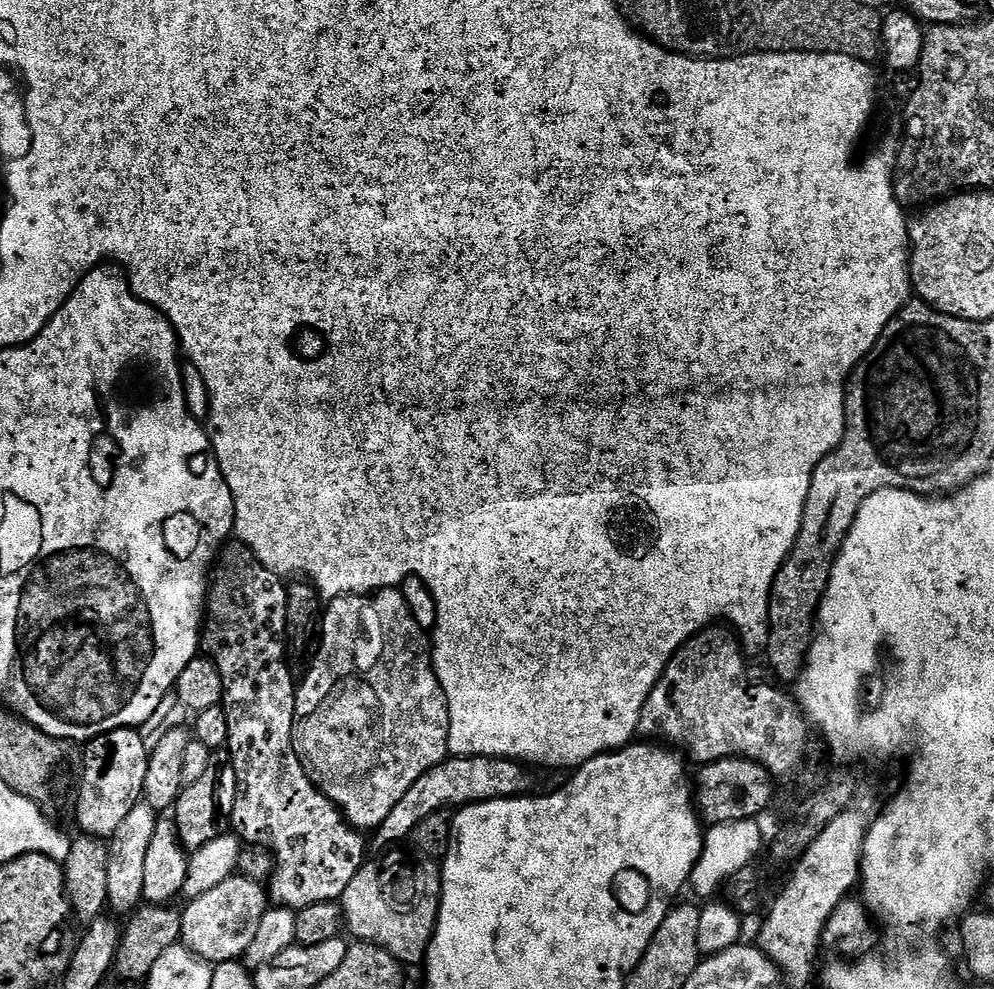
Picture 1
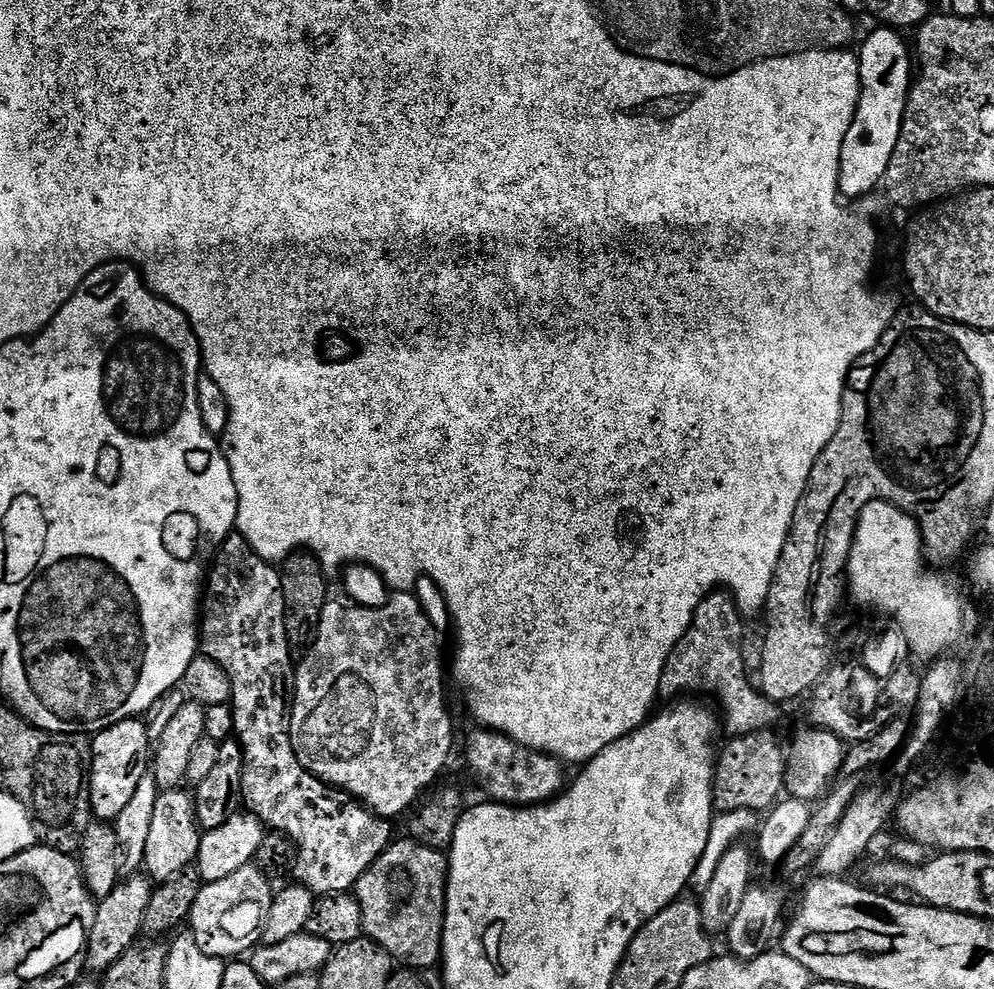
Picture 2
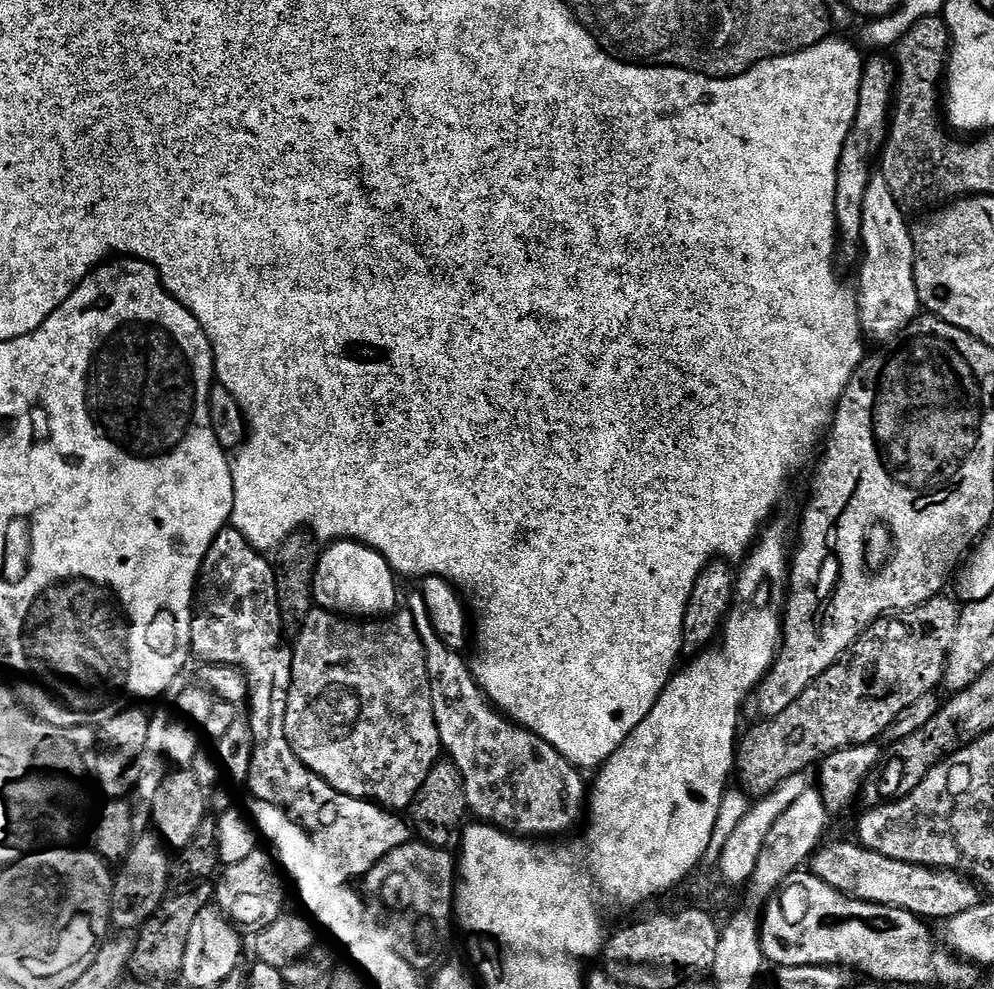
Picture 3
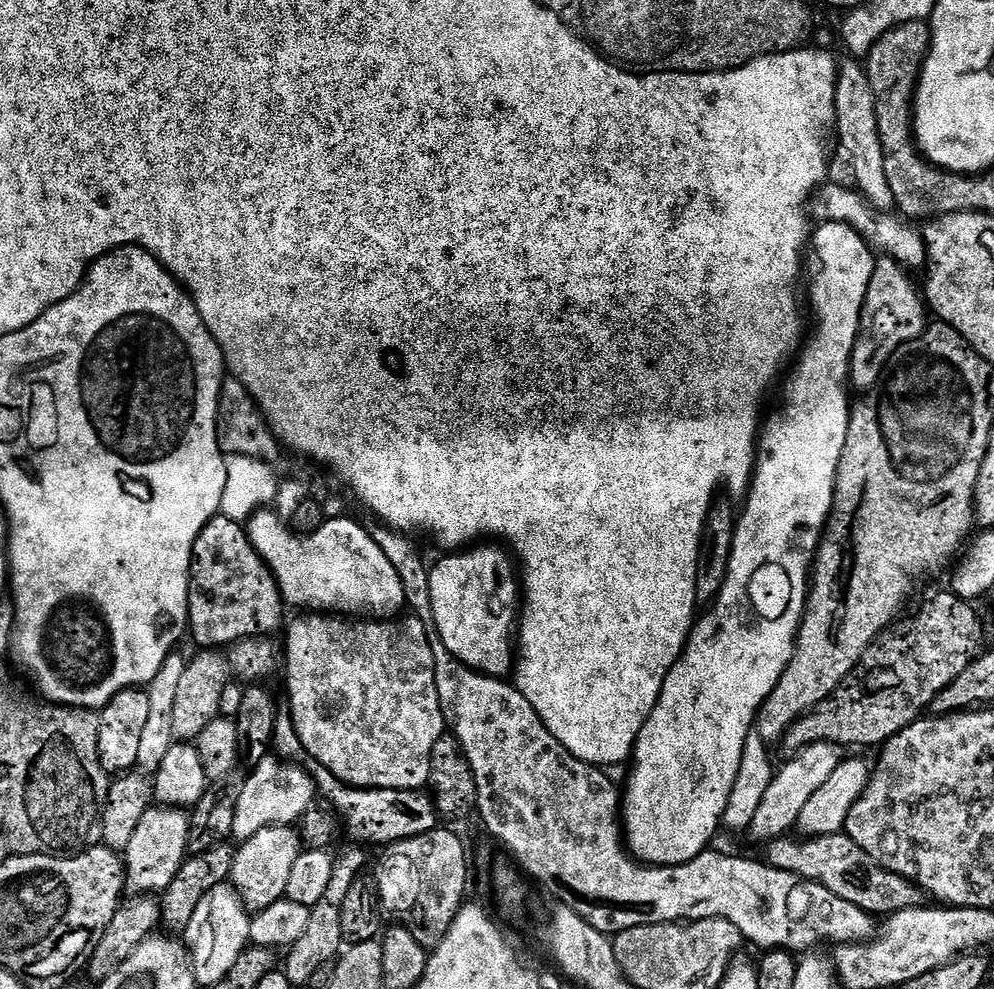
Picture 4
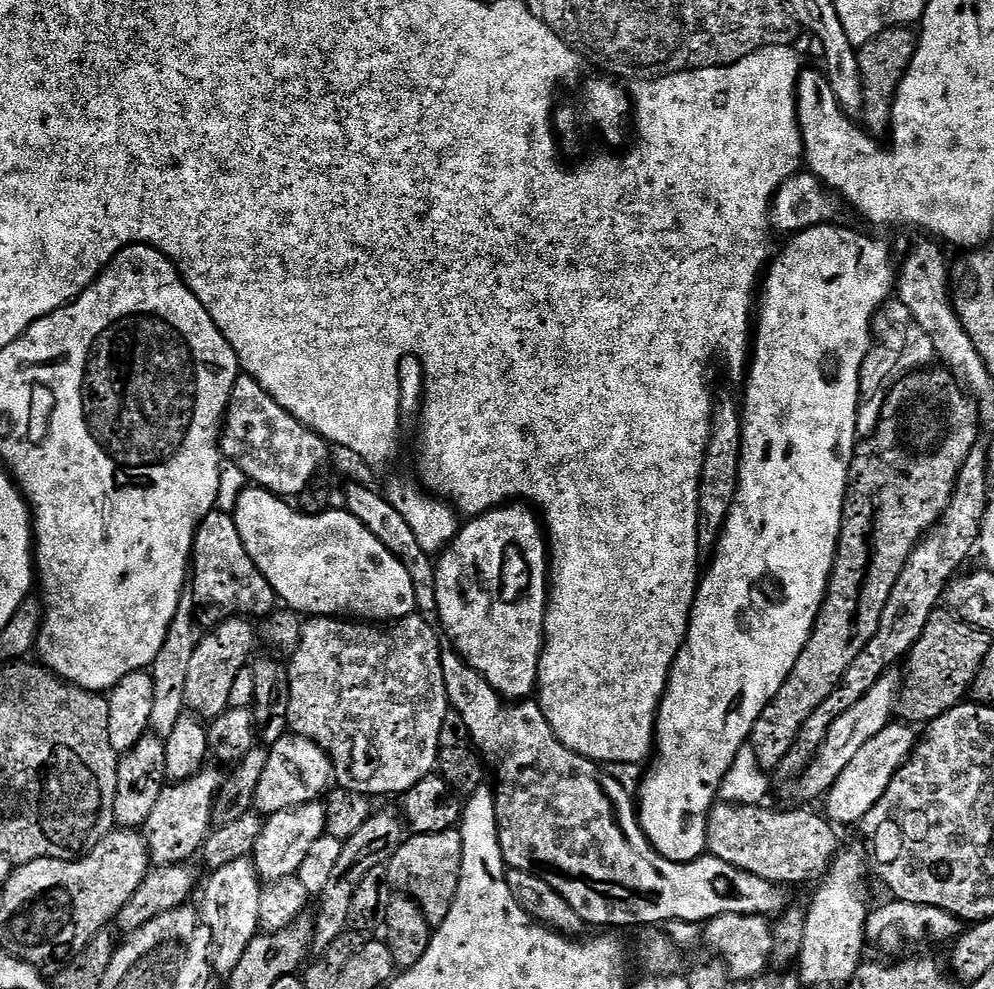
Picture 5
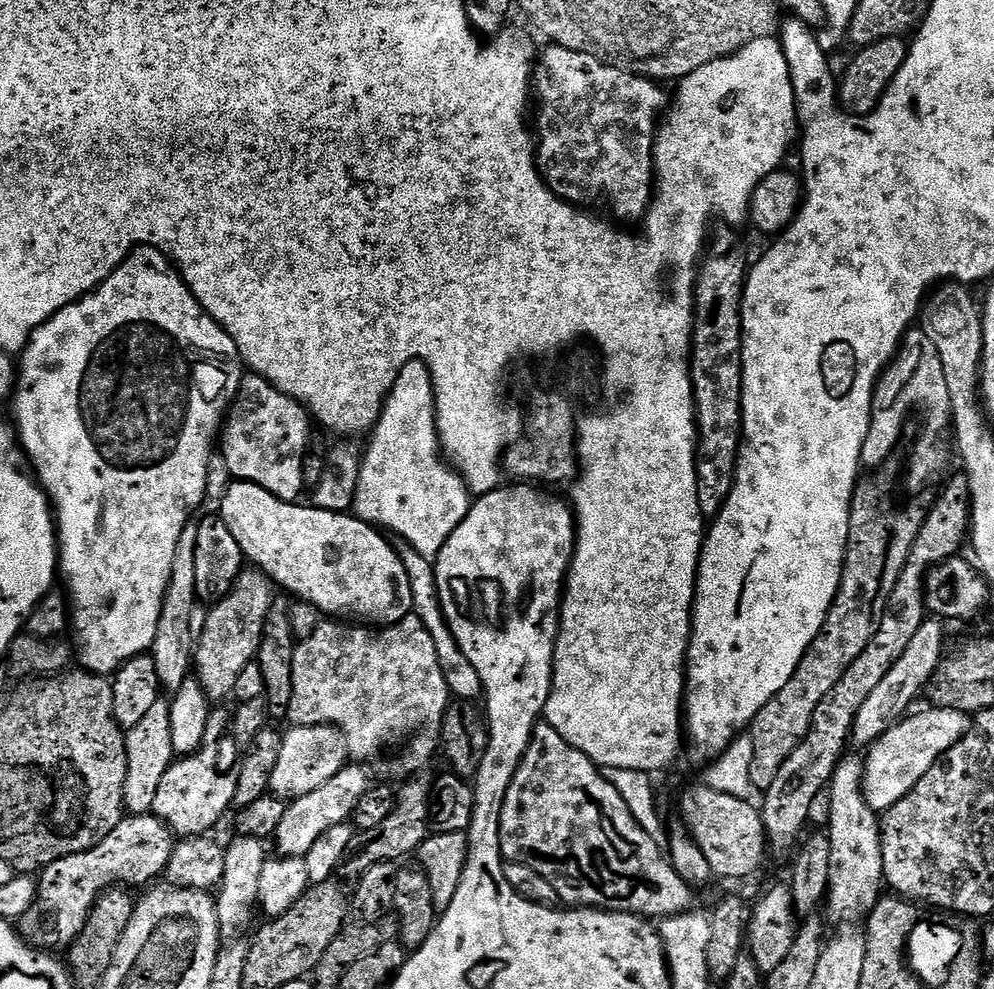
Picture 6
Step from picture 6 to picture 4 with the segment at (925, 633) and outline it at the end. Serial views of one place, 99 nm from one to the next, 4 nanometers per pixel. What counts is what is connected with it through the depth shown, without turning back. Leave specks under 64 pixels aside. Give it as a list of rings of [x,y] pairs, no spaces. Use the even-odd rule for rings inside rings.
[[[820,742],[795,753],[781,768],[779,765],[775,769],[765,797],[762,798],[762,806],[758,806],[757,812],[754,813],[750,835],[756,840],[771,842],[791,833],[788,831],[799,825],[800,815],[806,802],[810,802],[810,798],[814,798],[814,794],[818,790],[822,790],[822,786],[826,786],[830,774],[834,774],[834,770],[838,770],[842,759],[840,752],[841,749],[837,745]]]

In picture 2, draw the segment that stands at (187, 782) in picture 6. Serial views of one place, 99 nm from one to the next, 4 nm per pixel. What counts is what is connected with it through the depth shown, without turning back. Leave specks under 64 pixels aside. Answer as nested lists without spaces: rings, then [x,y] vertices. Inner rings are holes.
[[[132,874],[121,879],[116,889],[97,903],[94,926],[88,929],[88,942],[83,955],[84,966],[89,973],[107,972],[127,948],[137,943],[144,926],[146,906],[150,906],[153,887],[153,881],[149,880],[147,875]]]

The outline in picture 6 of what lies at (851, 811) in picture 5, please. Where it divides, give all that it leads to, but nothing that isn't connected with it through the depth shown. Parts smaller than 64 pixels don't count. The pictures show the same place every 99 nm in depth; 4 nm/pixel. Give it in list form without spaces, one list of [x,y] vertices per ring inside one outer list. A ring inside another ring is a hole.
[[[929,707],[929,712],[920,712],[917,716],[905,715],[886,734],[882,734],[876,743],[867,749],[864,760],[864,797],[866,802],[878,814],[887,812],[894,802],[906,798],[914,786],[968,732],[970,720],[963,712],[949,708]]]

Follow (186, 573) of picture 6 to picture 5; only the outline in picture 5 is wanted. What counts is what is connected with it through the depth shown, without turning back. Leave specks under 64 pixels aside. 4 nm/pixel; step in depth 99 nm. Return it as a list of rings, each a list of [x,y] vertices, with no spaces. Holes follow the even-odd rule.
[[[185,590],[180,595],[180,605],[174,614],[174,622],[170,622],[170,630],[166,634],[166,642],[162,642],[162,650],[158,650],[158,658],[154,658],[152,681],[154,682],[154,710],[150,710],[150,728],[155,735],[166,738],[178,726],[181,716],[185,715],[184,699],[186,698],[186,674],[190,661],[194,658],[194,650],[200,645],[194,606],[194,594]]]

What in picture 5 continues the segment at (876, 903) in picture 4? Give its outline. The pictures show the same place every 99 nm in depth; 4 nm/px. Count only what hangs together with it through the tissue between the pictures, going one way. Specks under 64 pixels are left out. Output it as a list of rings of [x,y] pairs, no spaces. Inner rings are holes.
[[[720,802],[708,815],[707,851],[722,858],[722,862],[730,862],[730,866],[766,878],[777,886],[819,882],[828,875],[842,848],[836,841],[837,829],[821,813],[820,816],[804,808],[771,812],[768,806],[759,804]]]

